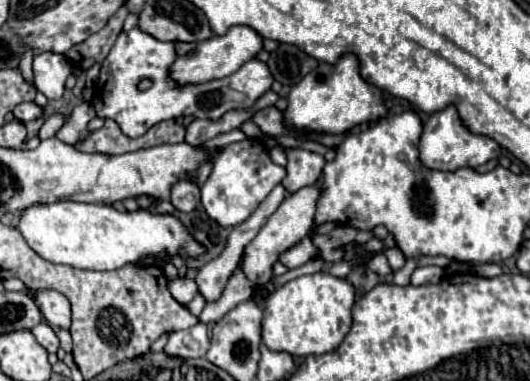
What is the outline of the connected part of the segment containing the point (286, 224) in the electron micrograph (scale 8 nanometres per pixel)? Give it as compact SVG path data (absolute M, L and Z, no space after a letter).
M316 187L300 189L294 195L288 195L278 211L266 221L266 225L260 229L260 233L254 237L252 243L246 245L244 257L242 257L242 273L260 285L268 283L272 279L272 267L280 259L280 255L292 247L296 247L312 229L312 219L316 211L316 201L320 197L320 191Z

